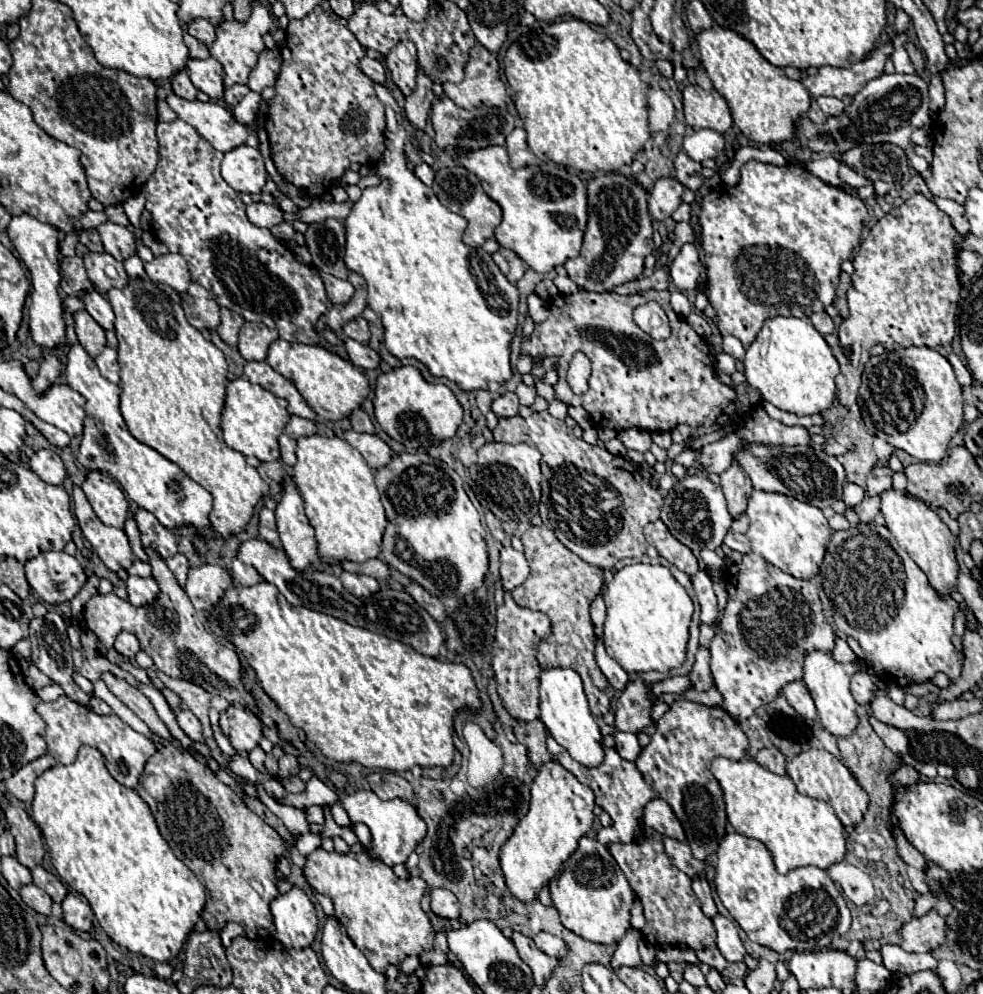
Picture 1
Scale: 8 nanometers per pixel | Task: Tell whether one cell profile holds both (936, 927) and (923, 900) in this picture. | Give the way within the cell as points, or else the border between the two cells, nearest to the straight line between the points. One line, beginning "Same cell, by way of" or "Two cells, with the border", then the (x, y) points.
Two cells, with the border (913, 918), (923, 917), (924, 915), (926, 915), (926, 913), (928, 913), (928, 911), (930, 911), (930, 909), (935, 908)

